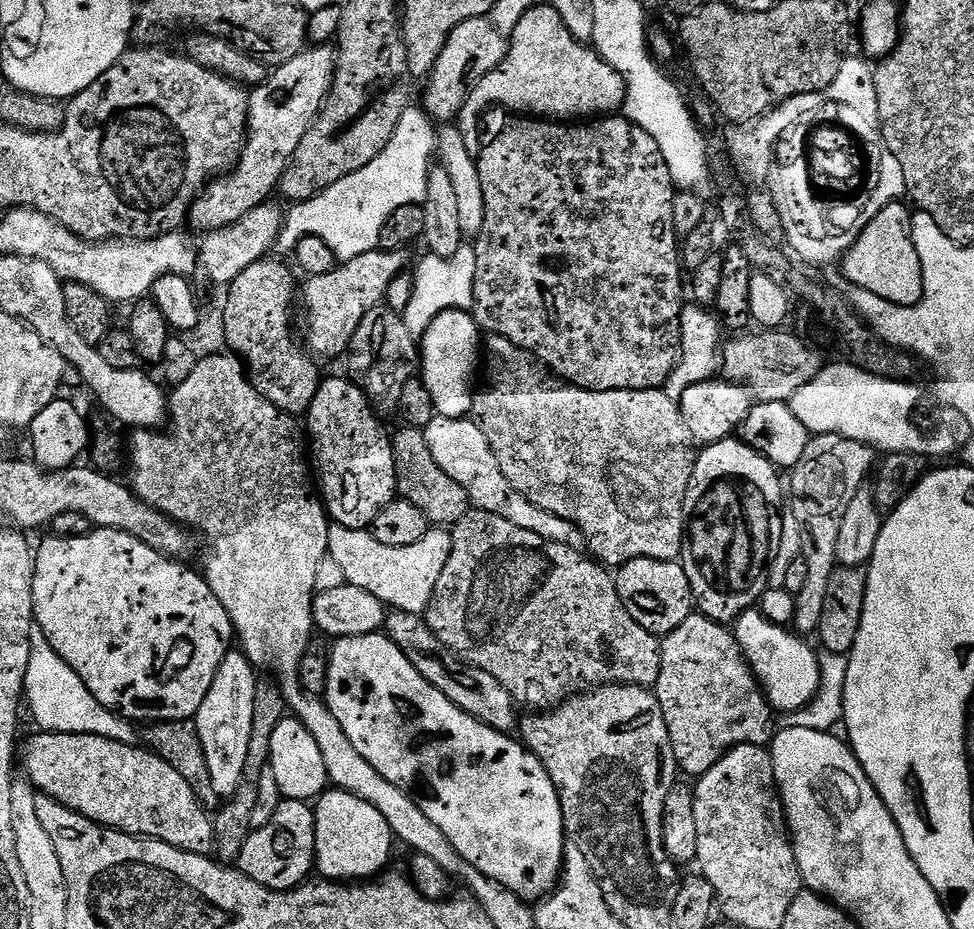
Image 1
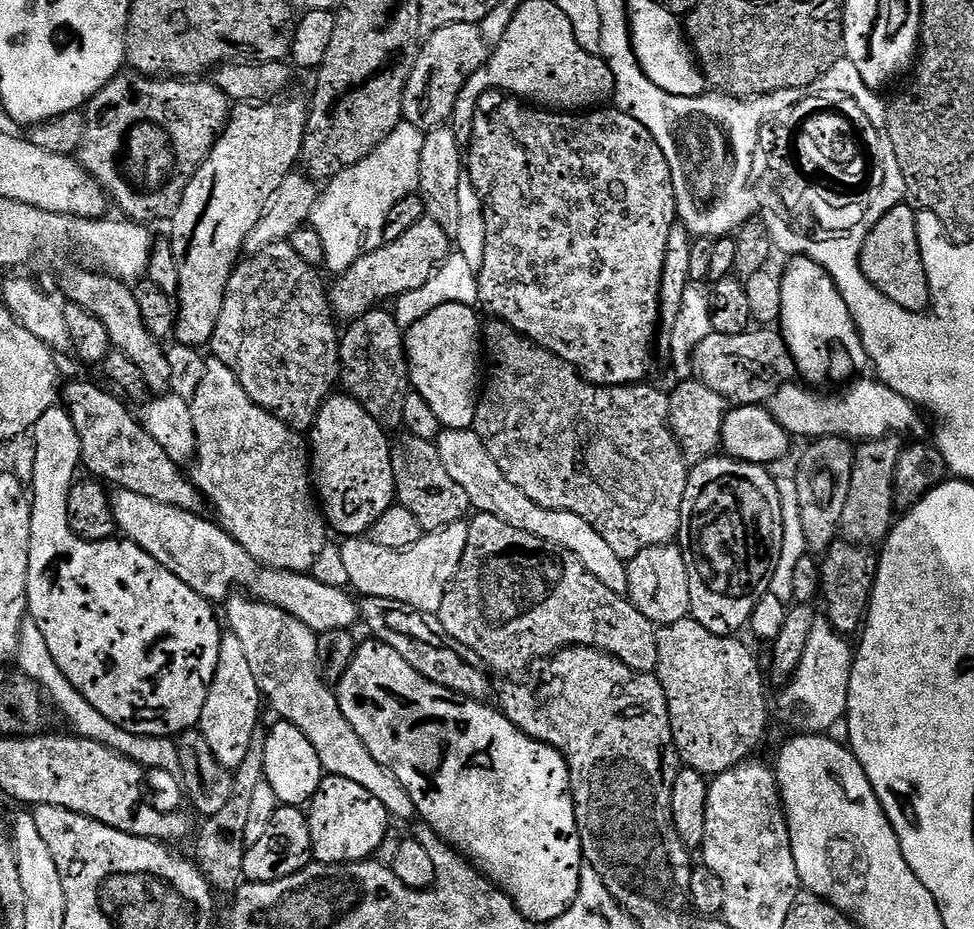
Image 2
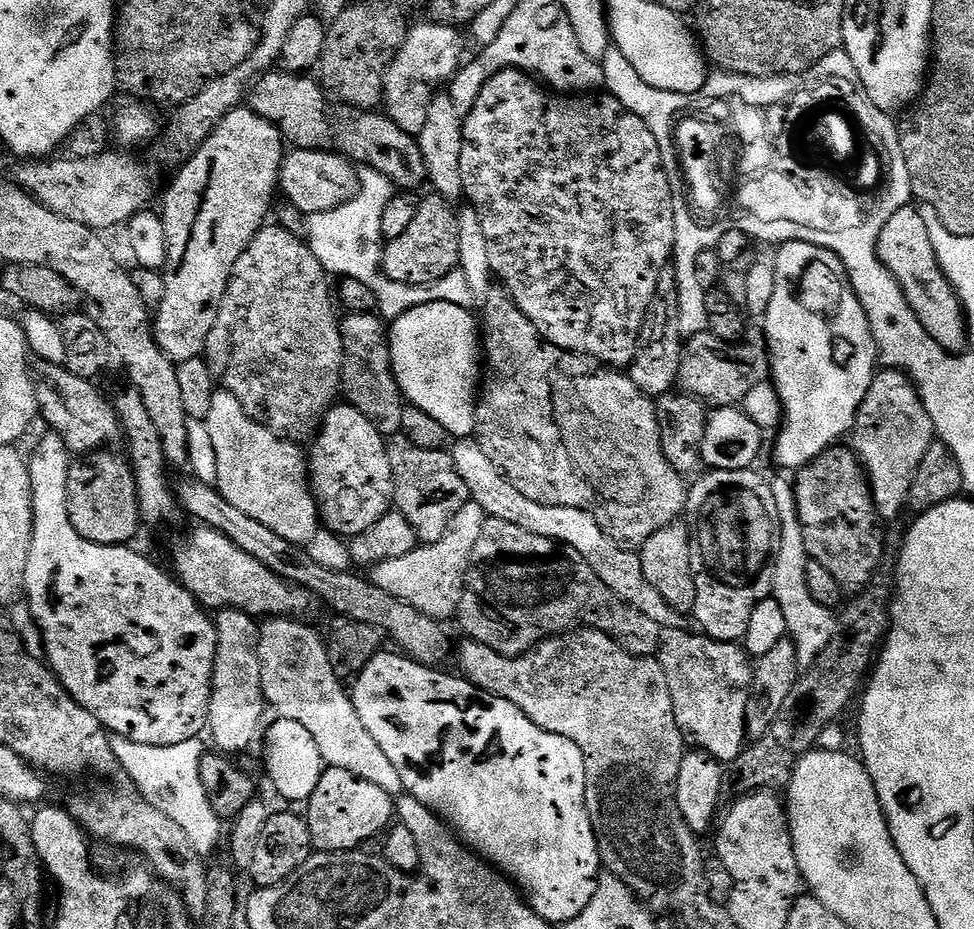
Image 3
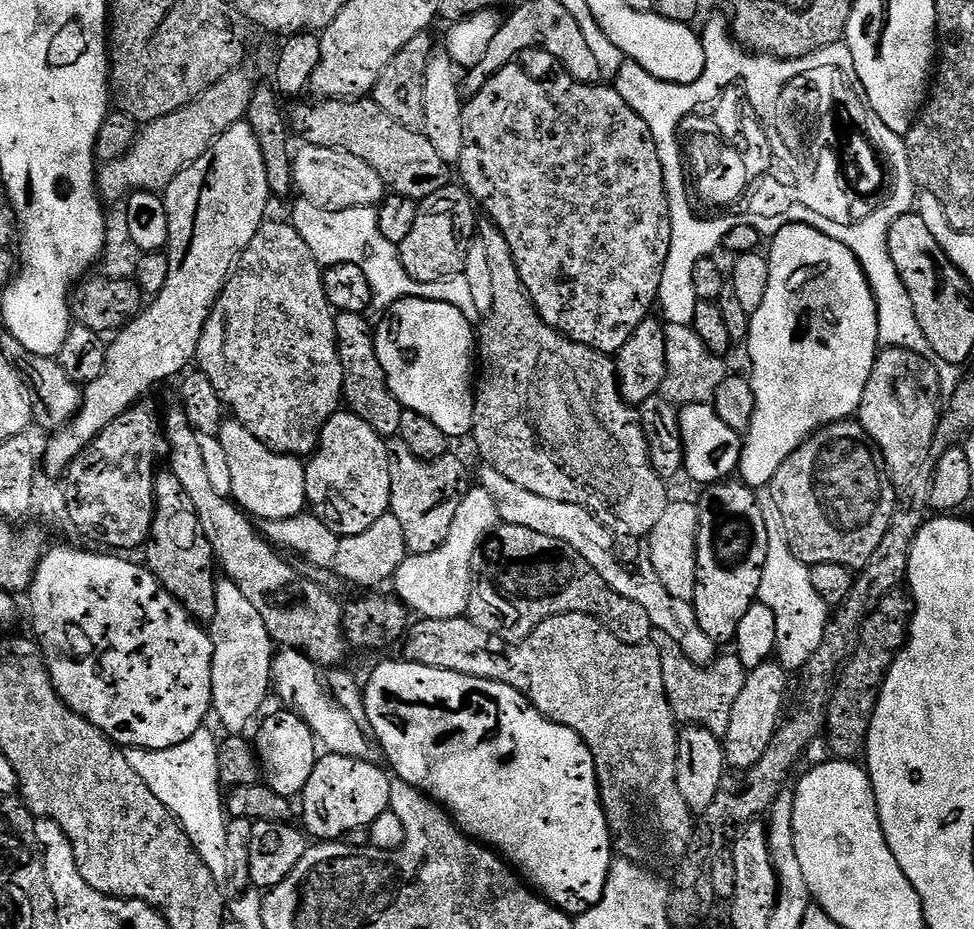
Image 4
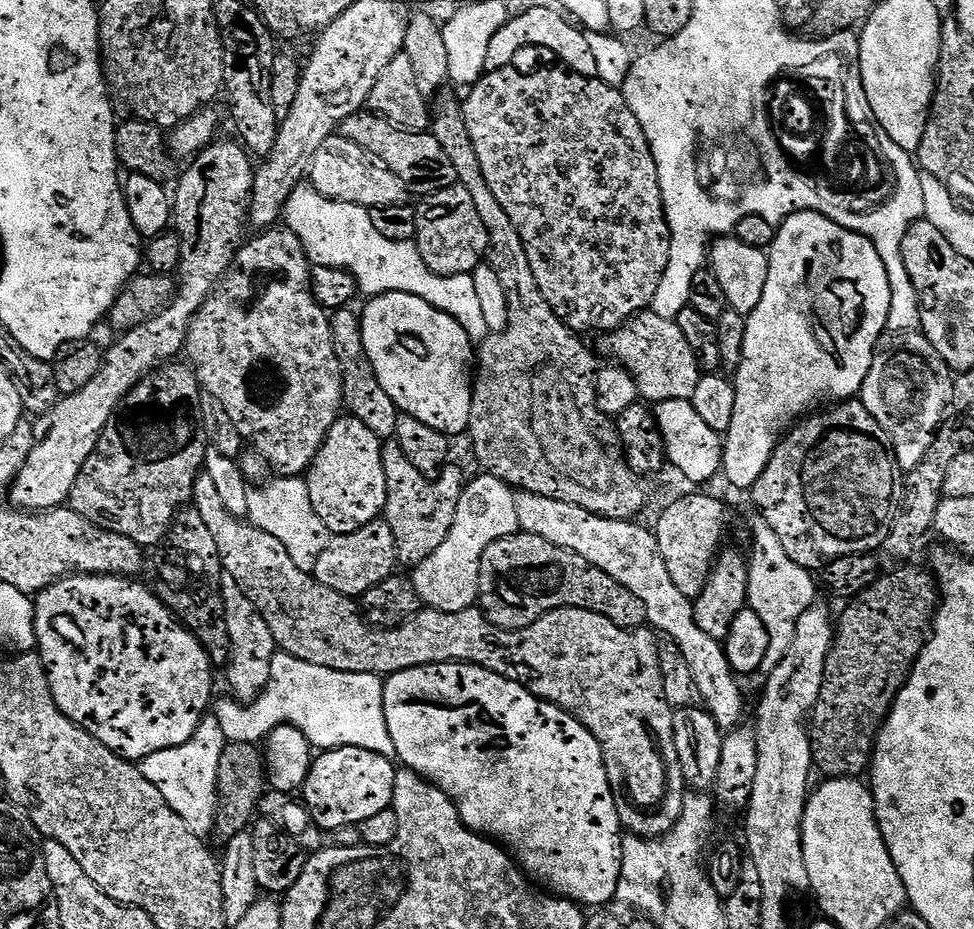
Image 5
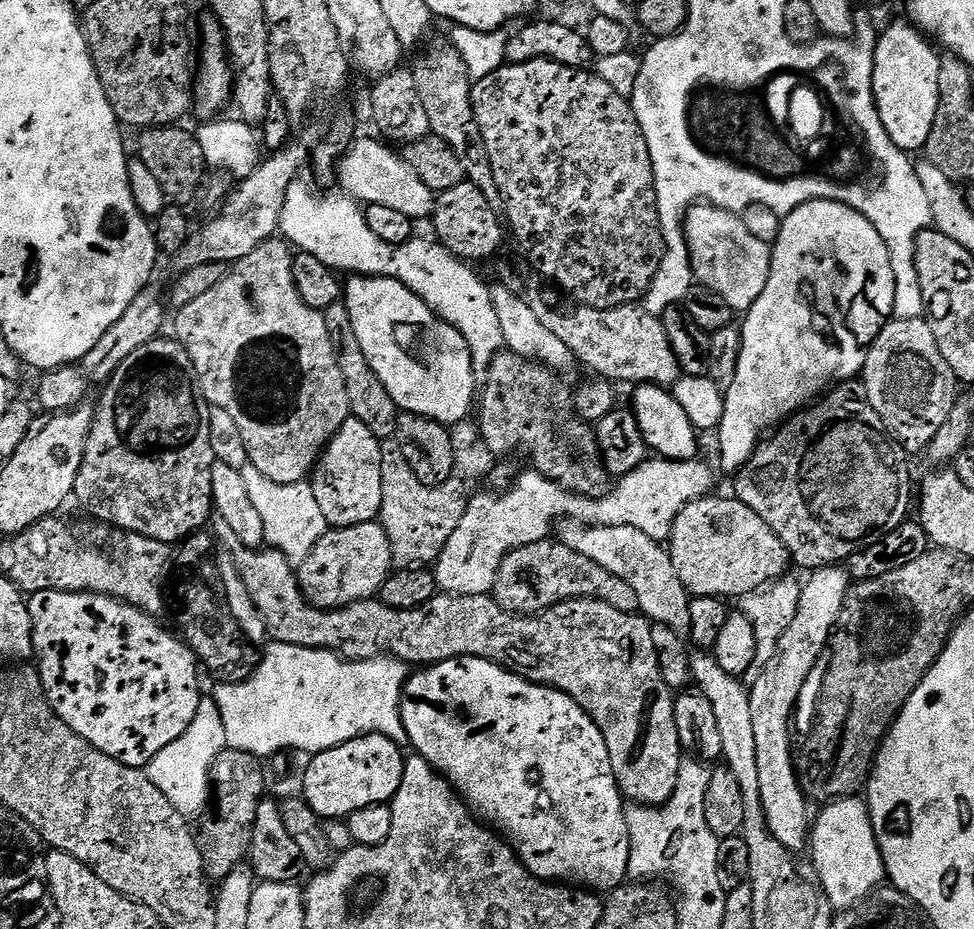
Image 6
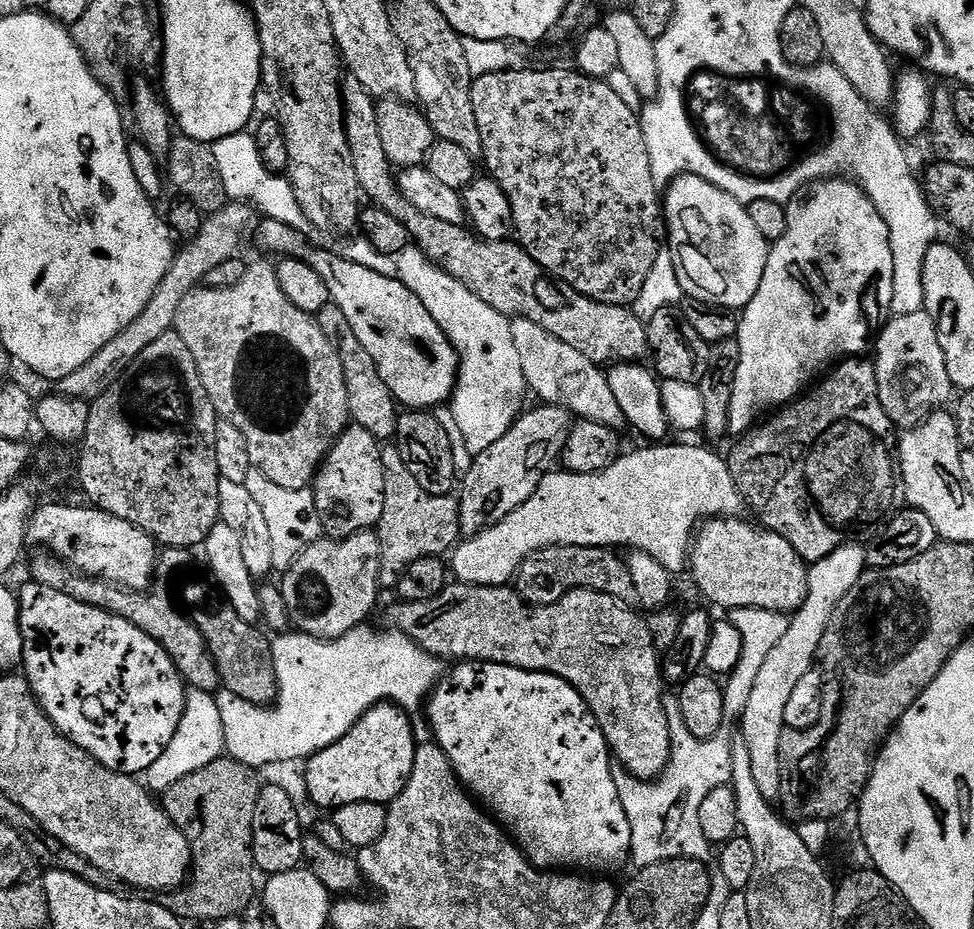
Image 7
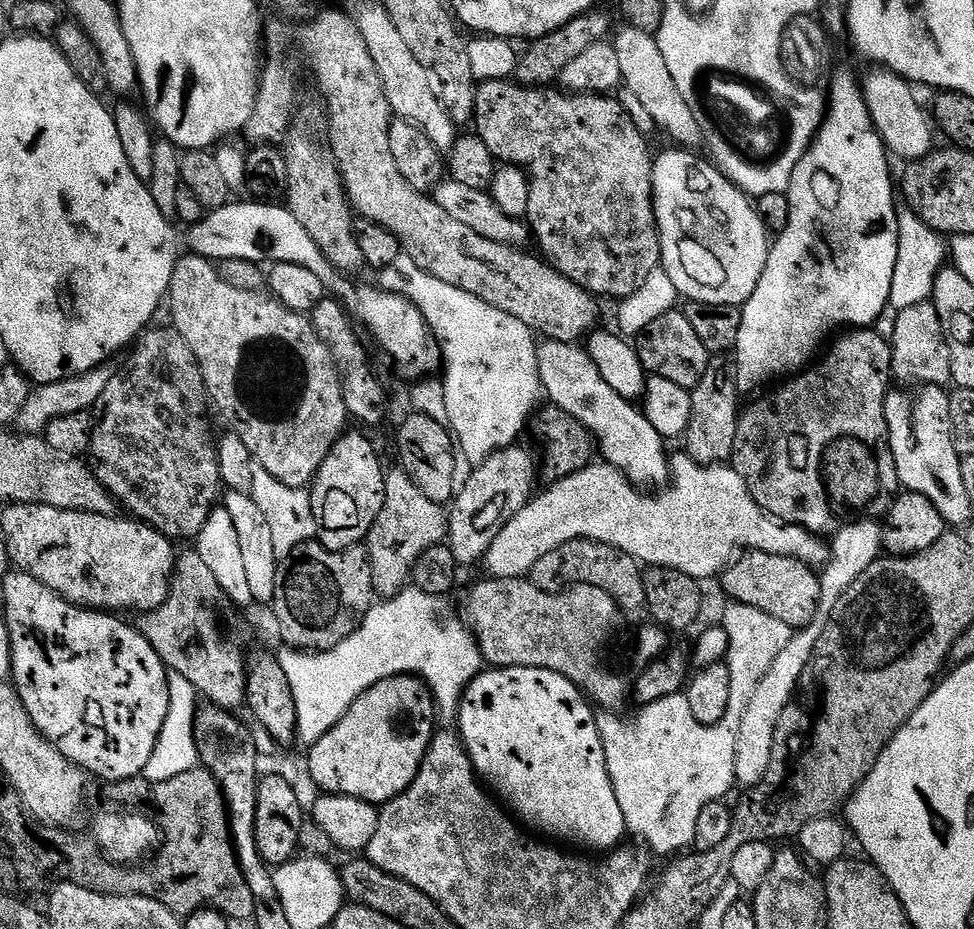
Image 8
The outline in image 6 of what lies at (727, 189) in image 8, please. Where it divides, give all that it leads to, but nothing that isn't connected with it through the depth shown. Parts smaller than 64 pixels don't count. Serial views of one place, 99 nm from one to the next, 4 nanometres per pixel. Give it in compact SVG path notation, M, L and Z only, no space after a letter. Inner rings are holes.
M697 202L684 217L684 237L688 243L688 257L692 260L692 275L708 291L718 294L732 307L733 313L744 314L758 302L762 290L766 290L766 278L770 278L772 250L766 241L759 241L750 234L741 217L725 208L716 208L707 202Z

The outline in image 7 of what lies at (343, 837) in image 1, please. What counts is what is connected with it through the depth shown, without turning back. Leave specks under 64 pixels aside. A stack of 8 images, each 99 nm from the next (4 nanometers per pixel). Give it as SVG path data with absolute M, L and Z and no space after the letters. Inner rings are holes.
M385 702L374 705L341 740L315 752L306 761L308 773L304 776L304 784L308 787L308 796L320 808L335 810L342 806L350 806L354 802L374 802L385 806L402 790L408 781L408 775L414 770L414 758L418 747L416 732L412 729L412 720L407 711L399 704Z

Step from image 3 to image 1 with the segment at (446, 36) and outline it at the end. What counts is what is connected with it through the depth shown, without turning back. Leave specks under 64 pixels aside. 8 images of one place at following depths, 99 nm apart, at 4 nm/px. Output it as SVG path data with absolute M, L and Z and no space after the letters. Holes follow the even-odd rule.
M479 16L470 22L462 22L462 26L455 28L446 46L442 46L442 54L438 54L434 70L426 77L425 84L428 85L424 88L422 110L428 115L428 119L440 126L455 121L466 102L469 87L500 65L504 61L505 51L505 33L498 31L491 19Z

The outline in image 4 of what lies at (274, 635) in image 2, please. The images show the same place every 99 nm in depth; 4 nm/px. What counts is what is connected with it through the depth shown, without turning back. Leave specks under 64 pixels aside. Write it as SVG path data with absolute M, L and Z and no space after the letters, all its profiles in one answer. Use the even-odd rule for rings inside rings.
M285 647L275 653L272 662L272 683L275 695L285 700L287 707L296 712L308 723L310 730L315 734L317 741L324 744L329 753L337 756L353 756L359 760L372 760L372 748L360 729L357 717L351 716L348 711L337 704L335 699L320 685L321 669L313 664L312 659L295 648Z

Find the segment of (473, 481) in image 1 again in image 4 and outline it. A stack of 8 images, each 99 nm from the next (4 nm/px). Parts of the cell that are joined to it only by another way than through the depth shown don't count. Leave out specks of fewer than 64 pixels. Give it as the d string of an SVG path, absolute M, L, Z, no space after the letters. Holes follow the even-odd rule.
M487 466L481 469L479 487L485 488L490 498L494 498L497 517L503 523L526 526L526 530L538 530L538 534L546 534L550 538L558 538L569 544L571 548L578 550L578 554L582 554L582 558L586 558L586 562L590 562L590 566L594 566L594 570L598 570L598 574L602 574L602 578L606 578L610 587L618 590L618 594L622 594L622 598L630 598L638 602L638 606L642 606L642 610L650 614L653 629L670 634L670 638L674 638L674 642L682 646L682 654L686 654L690 662L705 666L713 663L711 660L718 652L718 645L712 641L710 634L706 634L706 630L702 630L702 626L698 626L696 610L691 603L682 598L674 598L674 594L666 590L666 586L654 572L654 566L646 554L640 554L637 558L636 568L627 568L616 553L616 544L612 541L614 536L608 525L593 516L591 512L570 502L554 502L550 498L538 498L538 494L530 494L530 490L522 490L522 486L514 486L514 482L510 482L510 478L505 478L503 474L498 474L498 470Z

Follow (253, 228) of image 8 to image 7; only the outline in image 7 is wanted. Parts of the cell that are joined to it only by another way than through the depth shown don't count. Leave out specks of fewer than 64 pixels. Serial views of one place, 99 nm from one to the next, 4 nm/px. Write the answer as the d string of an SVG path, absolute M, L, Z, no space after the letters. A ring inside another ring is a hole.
M261 219L254 228L254 240L261 244L268 252L273 252L276 258L292 257L304 260L318 272L319 277L326 282L329 290L331 303L346 314L346 319L350 322L350 327L354 329L354 334L358 334L358 342L366 346L370 358L374 358L374 366L378 366L378 374L382 374L382 382L390 386L394 394L397 405L408 410L436 410L439 404L447 405L452 399L452 393L456 390L456 378L460 375L460 357L457 356L450 338L430 318L430 310L422 306L420 299L411 292L402 282L394 278L386 278L374 270L370 270L366 265L358 262L350 262L339 251L327 252L324 248L311 248L304 241L305 237L294 231L290 226L286 226L277 220Z

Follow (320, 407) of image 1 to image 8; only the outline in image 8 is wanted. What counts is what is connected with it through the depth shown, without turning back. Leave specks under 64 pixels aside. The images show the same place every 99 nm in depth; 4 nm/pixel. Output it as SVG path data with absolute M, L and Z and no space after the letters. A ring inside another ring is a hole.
M345 431L330 454L326 454L326 462L322 462L310 485L316 540L323 548L335 552L355 548L367 537L384 501L386 468L380 465L375 446L362 433L352 431Z

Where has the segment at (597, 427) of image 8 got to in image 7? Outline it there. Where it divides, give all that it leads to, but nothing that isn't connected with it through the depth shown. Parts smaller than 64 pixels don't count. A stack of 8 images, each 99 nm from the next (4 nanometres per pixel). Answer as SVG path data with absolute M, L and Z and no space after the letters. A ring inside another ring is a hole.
M525 316L515 317L511 321L510 331L518 346L518 358L522 362L527 391L531 395L533 392L537 401L554 407L566 407L575 417L598 422L607 428L620 430L625 427L624 415L614 393L610 391L610 382L601 365L590 362L586 354L574 350L574 346L566 346L562 338L554 338L554 334L542 330L538 322L530 322L530 318Z

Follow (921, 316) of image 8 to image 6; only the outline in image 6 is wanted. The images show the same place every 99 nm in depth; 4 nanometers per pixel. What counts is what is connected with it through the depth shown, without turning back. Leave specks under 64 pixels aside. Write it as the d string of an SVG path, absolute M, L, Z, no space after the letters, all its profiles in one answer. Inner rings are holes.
M891 319L885 324L878 338L868 348L868 357L864 363L862 382L868 391L868 404L874 406L878 418L882 418L888 432L898 443L904 446L905 452L923 453L929 442L942 430L942 422L950 418L950 410L958 399L958 381L954 370L950 370L950 362L942 358L942 350L938 350L938 342L934 338L934 330L927 319L898 320Z

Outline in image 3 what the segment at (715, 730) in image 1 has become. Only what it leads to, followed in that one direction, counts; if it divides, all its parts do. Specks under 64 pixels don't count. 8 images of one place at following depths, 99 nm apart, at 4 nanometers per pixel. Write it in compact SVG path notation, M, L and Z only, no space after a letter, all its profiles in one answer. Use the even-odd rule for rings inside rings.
M661 628L660 644L656 648L662 674L666 674L666 686L670 686L672 713L685 741L693 749L710 754L721 765L727 766L746 747L746 698L750 698L753 661L739 643L727 644L721 640L711 640L695 631L687 632L686 628Z

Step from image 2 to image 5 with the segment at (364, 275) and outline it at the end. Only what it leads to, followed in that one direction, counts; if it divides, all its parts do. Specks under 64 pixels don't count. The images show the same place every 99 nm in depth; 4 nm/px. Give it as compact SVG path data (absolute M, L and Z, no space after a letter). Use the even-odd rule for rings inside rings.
M460 183L446 190L438 190L432 196L425 196L415 205L416 238L415 245L432 272L439 276L467 276L485 263L488 254L488 231L482 226L482 217L478 214L478 206L474 206L474 194L466 190Z

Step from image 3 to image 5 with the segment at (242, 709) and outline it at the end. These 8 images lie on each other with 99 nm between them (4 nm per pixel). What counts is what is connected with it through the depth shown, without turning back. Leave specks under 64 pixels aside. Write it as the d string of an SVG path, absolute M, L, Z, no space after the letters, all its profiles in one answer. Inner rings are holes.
M222 574L222 598L226 610L226 626L230 630L230 650L228 651L228 684L232 687L231 695L240 702L251 702L263 692L270 682L270 666L277 654L274 634L270 634L270 626L266 626L266 618L242 594L242 586L230 578L230 574Z

